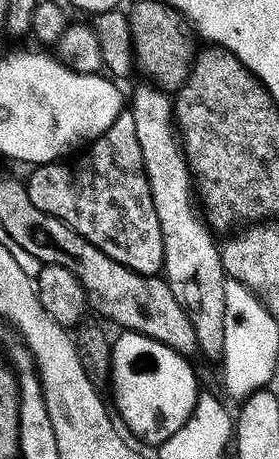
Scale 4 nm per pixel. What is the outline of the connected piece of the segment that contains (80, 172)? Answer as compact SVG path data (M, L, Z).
M121 110L119 117L110 125L110 129L106 129L97 139L91 140L87 144L85 153L81 159L73 158L71 161L57 161L55 163L41 163L33 166L32 171L26 176L26 184L29 193L29 199L44 214L50 214L51 217L58 217L58 221L62 221L70 229L74 229L82 237L86 237L86 241L90 241L102 253L106 253L106 257L110 257L114 261L118 261L122 265L126 265L132 271L137 271L143 275L160 275L164 265L164 250L162 249L162 229L158 225L158 213L154 213L154 201L150 193L150 185L148 178L144 172L144 162L142 161L142 148L138 145L138 133L134 129L134 117L131 110Z

